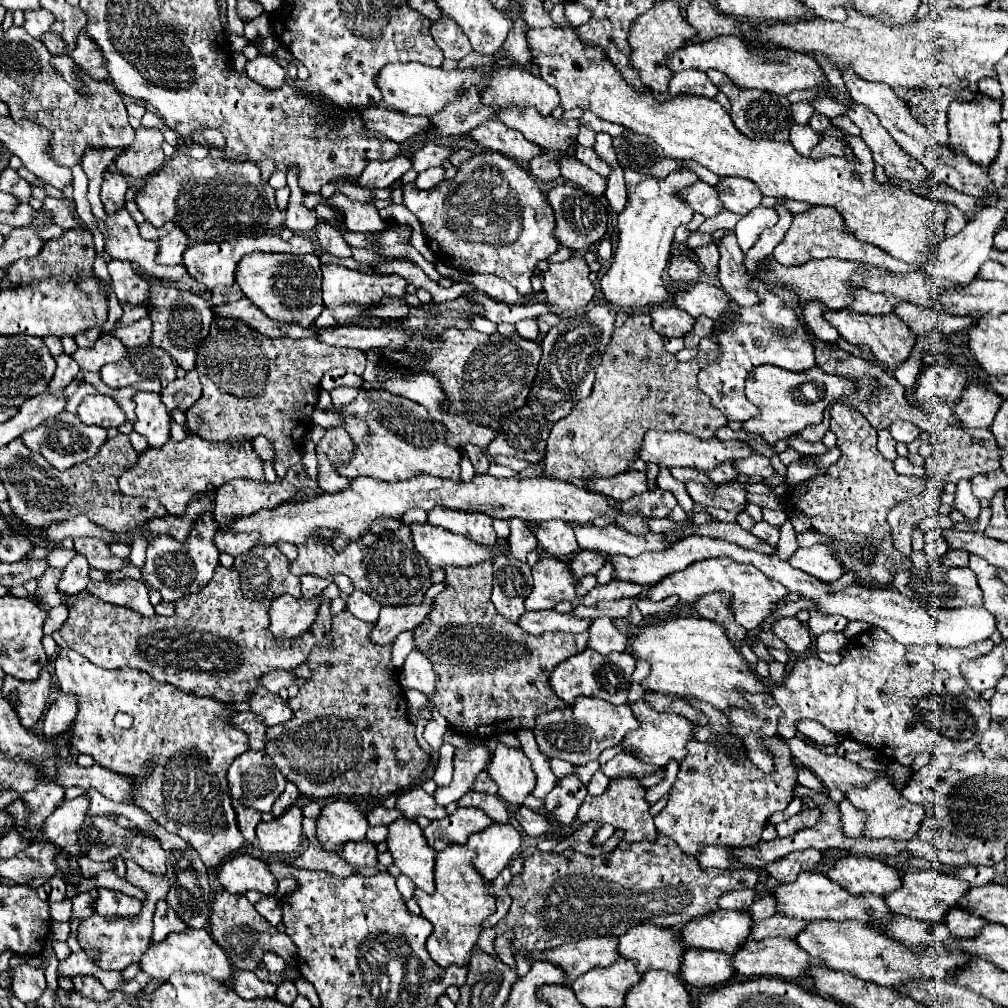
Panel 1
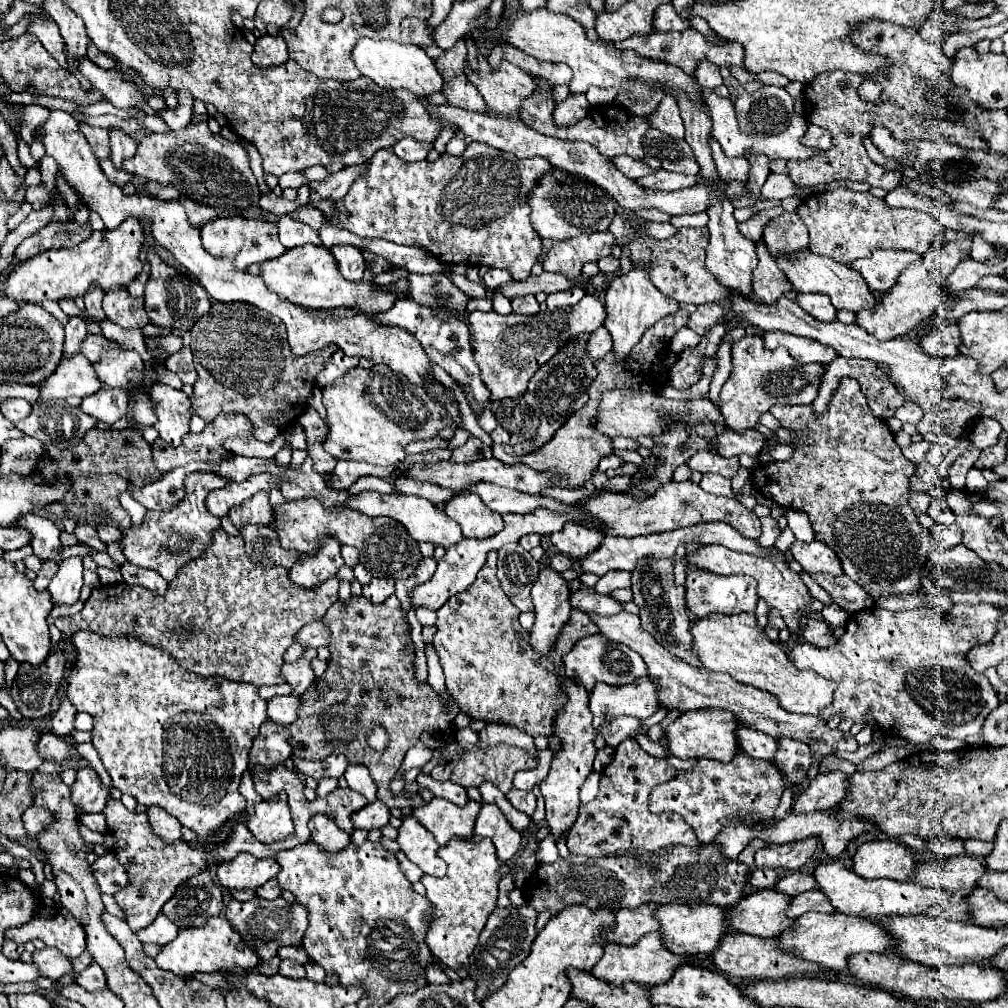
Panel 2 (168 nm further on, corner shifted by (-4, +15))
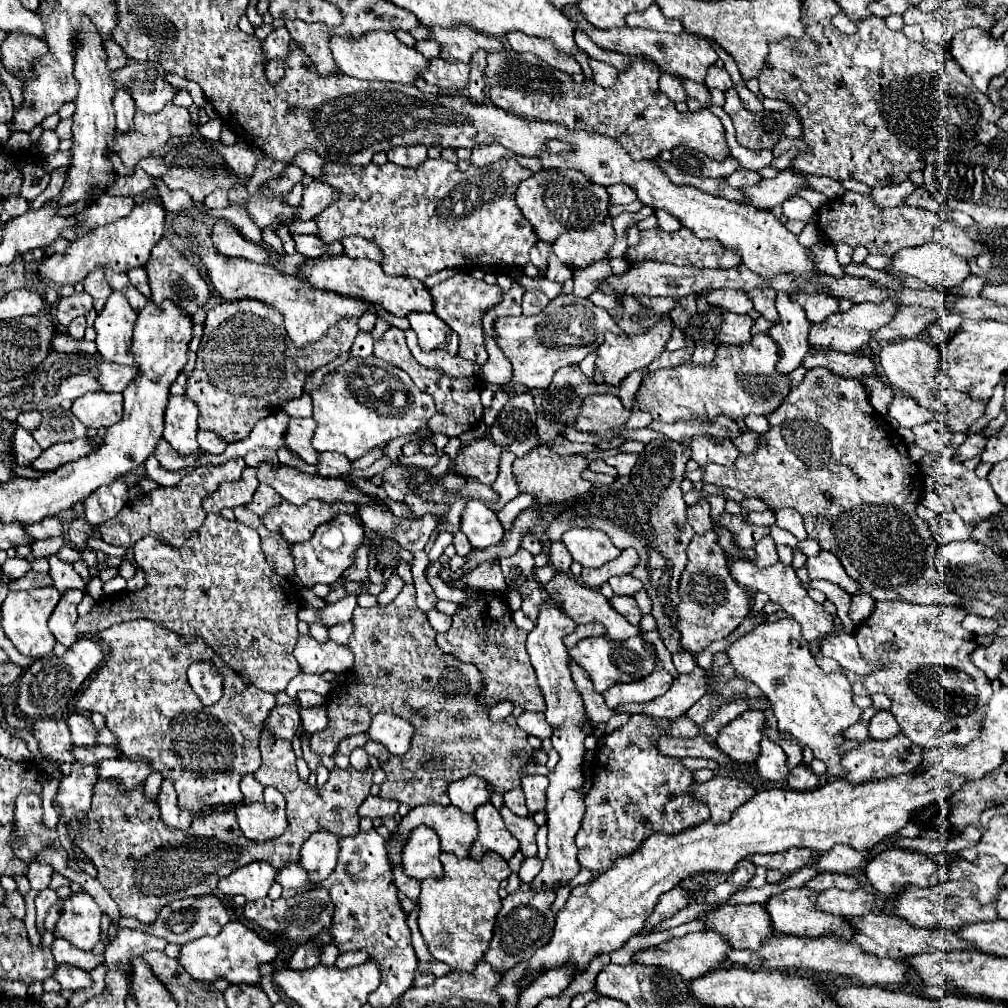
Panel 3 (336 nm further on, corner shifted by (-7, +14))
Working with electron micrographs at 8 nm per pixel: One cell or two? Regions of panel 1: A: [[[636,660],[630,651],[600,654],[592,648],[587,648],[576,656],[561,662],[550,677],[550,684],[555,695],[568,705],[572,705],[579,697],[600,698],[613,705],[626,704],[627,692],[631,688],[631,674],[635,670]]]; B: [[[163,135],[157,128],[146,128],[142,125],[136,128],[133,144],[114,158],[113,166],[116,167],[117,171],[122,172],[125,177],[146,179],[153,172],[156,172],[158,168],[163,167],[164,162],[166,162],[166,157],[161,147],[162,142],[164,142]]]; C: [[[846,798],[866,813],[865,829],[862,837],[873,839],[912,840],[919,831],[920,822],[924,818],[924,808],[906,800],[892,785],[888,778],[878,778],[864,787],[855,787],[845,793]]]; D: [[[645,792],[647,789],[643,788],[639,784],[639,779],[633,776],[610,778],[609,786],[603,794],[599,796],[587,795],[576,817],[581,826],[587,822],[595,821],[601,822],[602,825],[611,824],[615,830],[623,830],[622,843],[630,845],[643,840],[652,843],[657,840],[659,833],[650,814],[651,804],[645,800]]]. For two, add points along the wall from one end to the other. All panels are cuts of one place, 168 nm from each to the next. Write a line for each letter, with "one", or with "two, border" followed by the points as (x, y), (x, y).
A: one
B: one
C: one
D: one

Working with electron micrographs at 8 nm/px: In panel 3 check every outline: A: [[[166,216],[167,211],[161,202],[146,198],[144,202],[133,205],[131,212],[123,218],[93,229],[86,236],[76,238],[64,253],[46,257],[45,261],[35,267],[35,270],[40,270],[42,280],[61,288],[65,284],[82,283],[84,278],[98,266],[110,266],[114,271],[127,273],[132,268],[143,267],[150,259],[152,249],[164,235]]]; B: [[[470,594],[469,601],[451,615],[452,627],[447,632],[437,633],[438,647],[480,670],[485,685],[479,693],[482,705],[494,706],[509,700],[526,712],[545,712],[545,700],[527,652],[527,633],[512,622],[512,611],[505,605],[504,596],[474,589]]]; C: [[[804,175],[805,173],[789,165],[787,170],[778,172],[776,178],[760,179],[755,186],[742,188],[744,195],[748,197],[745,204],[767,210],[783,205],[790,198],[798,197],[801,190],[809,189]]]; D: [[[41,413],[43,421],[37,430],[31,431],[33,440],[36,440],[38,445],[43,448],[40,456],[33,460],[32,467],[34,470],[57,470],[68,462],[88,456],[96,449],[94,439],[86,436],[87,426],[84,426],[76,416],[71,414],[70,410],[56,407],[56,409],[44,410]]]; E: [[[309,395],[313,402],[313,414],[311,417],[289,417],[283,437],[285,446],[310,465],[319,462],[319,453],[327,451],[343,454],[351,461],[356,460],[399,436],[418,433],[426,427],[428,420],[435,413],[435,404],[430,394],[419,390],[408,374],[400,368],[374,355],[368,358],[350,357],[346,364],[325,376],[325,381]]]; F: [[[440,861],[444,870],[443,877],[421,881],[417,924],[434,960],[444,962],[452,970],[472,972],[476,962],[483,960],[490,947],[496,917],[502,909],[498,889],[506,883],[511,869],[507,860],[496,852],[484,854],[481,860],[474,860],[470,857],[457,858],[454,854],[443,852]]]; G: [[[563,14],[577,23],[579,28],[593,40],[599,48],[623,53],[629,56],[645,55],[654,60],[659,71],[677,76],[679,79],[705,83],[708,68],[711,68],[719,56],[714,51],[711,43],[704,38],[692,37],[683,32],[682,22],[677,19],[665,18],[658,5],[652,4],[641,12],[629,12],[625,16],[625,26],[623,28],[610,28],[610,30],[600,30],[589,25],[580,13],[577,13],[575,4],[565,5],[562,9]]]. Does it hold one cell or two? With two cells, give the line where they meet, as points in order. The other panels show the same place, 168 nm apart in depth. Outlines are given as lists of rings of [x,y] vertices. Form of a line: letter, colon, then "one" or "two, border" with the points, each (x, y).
A: one
B: one
C: one
D: two, border (85, 436), (57, 442), (43, 449)
E: two, border (311, 417), (315, 420), (316, 426), (310, 443), (318, 453)
F: one
G: two, border (625, 26), (669, 33), (682, 32)

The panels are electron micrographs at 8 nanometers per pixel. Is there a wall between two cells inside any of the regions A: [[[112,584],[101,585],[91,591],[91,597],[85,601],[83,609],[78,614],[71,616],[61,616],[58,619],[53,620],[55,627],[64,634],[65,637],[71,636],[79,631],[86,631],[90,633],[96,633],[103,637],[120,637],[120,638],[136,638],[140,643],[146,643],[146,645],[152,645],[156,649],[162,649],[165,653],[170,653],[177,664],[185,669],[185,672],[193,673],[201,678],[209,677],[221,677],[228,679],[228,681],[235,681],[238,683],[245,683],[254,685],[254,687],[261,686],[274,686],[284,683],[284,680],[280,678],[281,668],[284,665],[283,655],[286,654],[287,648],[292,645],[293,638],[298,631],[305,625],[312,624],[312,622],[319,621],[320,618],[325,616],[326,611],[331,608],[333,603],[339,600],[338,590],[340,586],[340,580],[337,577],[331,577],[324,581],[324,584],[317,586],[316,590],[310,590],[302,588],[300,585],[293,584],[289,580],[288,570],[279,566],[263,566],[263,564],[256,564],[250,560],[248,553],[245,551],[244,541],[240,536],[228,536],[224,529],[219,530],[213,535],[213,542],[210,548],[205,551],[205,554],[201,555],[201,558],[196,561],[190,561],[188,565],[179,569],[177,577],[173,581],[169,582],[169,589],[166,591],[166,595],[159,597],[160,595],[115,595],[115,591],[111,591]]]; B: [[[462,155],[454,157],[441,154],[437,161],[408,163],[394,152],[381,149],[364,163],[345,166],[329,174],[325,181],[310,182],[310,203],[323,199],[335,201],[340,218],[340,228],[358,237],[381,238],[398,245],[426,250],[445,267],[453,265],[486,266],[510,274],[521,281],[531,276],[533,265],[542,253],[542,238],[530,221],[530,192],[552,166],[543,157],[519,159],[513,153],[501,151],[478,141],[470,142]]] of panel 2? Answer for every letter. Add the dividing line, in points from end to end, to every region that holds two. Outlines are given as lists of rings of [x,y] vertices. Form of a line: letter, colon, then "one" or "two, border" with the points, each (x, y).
A: one
B: two, border (369, 160), (367, 173), (363, 177), (359, 177), (348, 188), (347, 192), (335, 202)

